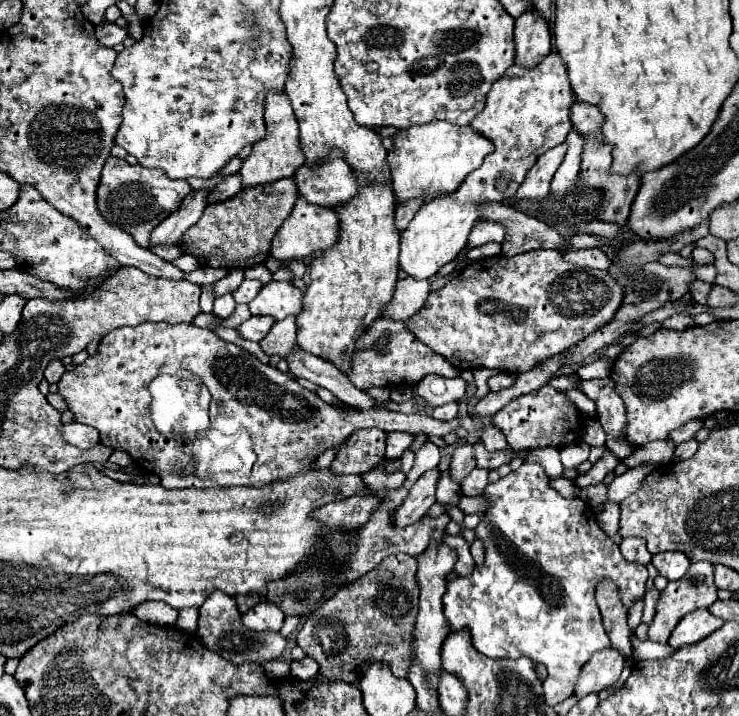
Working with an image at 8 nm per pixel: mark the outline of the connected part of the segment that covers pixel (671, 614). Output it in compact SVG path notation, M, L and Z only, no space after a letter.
M695 562L691 564L691 568L687 570L687 574L675 582L669 582L667 588L661 592L661 598L657 602L657 614L649 626L649 640L651 642L661 642L661 644L667 644L673 628L677 626L677 622L697 610L697 608L709 608L715 600L717 600L717 586L713 582L713 572L715 572L715 566L709 564L709 562Z

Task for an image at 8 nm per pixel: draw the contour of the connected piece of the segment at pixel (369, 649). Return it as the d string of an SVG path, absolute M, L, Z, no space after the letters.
M393 554L385 558L375 570L343 586L333 598L323 602L319 610L309 614L307 622L297 634L297 644L311 658L317 660L317 664L321 666L319 674L323 674L329 680L343 680L357 684L373 662L385 662L395 676L407 678L407 668L411 664L411 638L413 638L411 628L415 624L419 610L419 586L415 580L415 572L417 572L417 560L413 556Z

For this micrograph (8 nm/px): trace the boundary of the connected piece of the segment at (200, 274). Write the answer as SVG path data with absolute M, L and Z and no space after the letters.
M200 266L195 271L185 273L184 279L198 286L211 285L223 278L227 274L228 270L225 268L209 268L206 266Z

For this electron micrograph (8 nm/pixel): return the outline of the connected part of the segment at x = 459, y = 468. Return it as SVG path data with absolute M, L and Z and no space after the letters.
M469 444L457 446L455 452L453 452L453 458L451 458L451 466L449 466L449 472L451 472L453 480L461 482L473 468L475 468L473 448Z

